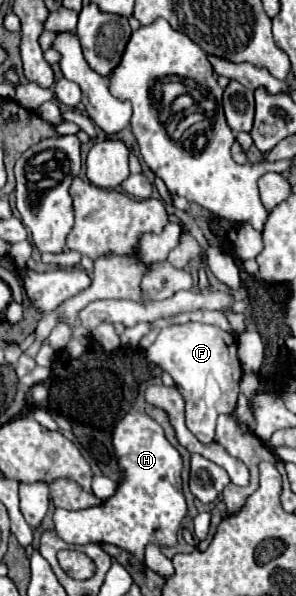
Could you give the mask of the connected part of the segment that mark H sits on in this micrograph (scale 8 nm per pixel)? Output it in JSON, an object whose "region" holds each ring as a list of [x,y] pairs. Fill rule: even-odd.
{"region":[[[136,409],[128,411],[114,429],[114,451],[118,455],[124,479],[116,493],[100,507],[84,511],[54,511],[54,529],[66,541],[74,545],[86,543],[112,543],[134,555],[132,563],[144,561],[144,547],[148,543],[176,545],[180,521],[186,515],[186,501],[182,495],[182,457],[164,437],[162,427],[146,413]]]}

